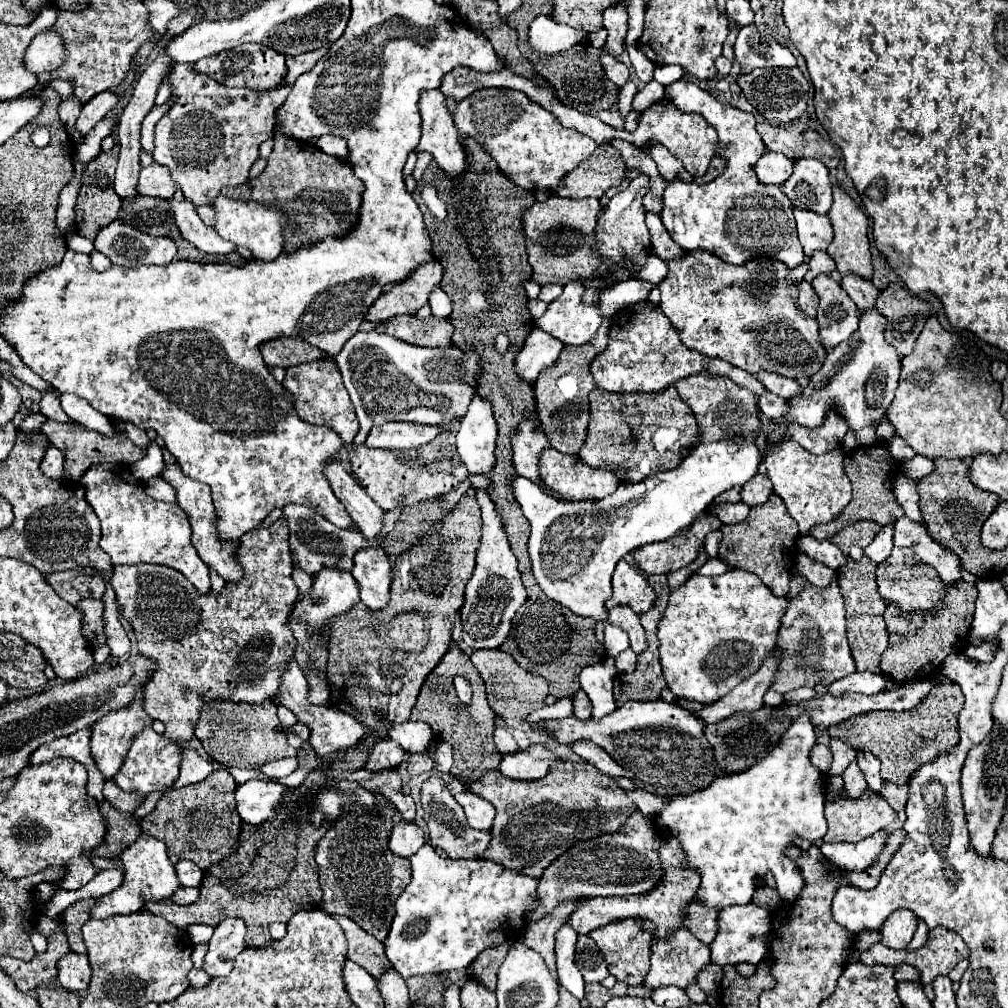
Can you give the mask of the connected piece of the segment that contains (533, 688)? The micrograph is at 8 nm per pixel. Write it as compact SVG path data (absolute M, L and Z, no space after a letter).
M480 649L474 651L470 655L470 661L474 663L474 667L478 669L478 673L482 675L484 683L486 683L486 693L488 693L488 705L492 707L492 711L512 729L520 729L520 731L530 731L532 725L526 723L526 717L536 711L546 707L546 695L548 695L548 683L542 677L536 677L528 671L524 671L508 653L500 651L500 649Z

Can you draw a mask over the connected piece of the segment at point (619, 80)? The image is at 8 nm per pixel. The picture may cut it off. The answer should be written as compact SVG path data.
M604 51L604 57L602 57L602 67L604 67L604 71L606 71L606 77L608 77L614 85L622 87L624 83L628 83L630 69L628 69L622 61L618 61L618 59L614 59L612 55L608 55L606 51Z

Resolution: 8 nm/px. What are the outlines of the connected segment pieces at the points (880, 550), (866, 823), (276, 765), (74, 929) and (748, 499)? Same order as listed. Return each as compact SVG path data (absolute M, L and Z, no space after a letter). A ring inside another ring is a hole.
M892 523L882 527L882 533L878 533L878 537L874 537L872 545L868 545L864 549L866 557L870 557L874 563L882 563L892 551Z
M830 777L828 781L828 793L832 795L832 801L826 801L826 821L828 821L828 833L824 835L824 841L848 841L848 843L856 843L862 841L870 835L874 835L876 831L884 829L884 823L888 825L890 816L896 816L882 795L874 793L870 787L866 787L866 791L856 797L844 797L840 795L844 791L844 783L842 777ZM890 811L890 813L888 813Z
M284 757L284 759L278 759L278 761L270 761L266 765L262 765L262 773L270 779L282 779L282 777L288 777L292 771L296 771L298 767L298 759L296 757Z
M94 899L76 901L60 917L62 919L62 925L64 925L64 935L68 939L68 945L76 953L86 953L86 947L84 947L84 941L82 941L82 931L80 929L90 919L90 915L88 915L90 905L94 905Z
M754 475L746 485L742 485L742 501L750 507L760 507L772 495L772 483L764 475Z

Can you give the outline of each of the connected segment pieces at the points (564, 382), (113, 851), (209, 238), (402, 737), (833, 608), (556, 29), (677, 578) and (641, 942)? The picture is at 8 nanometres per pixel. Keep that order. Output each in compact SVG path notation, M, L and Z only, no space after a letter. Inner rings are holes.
M610 321L602 323L602 329L594 335L594 341L580 345L580 347L564 347L558 361L544 369L534 383L534 395L536 395L536 413L538 421L542 423L542 431L546 433L550 445L566 455L578 455L578 449L582 447L586 439L586 425L588 425L588 393L596 387L594 379L590 377L590 361L596 353L604 351L608 345L608 331Z
M106 799L100 801L100 813L106 815L110 831L106 833L106 843L96 849L96 857L112 859L122 855L130 845L138 841L138 837L142 835L142 827L134 815L114 809Z
M168 199L176 225L180 227L180 233L186 241L190 241L196 249L210 255L230 255L236 251L236 245L230 241L224 241L212 227L208 227L196 213L194 205L190 201L176 201Z
M407 721L402 725L394 725L390 729L390 737L398 741L404 747L404 751L422 753L428 749L434 733L432 733L432 727L427 723Z
M838 583L826 589L808 585L800 597L788 601L776 647L784 651L784 659L772 689L782 695L798 687L814 687L816 683L830 685L856 671L846 637L846 605Z
M540 15L530 24L528 45L538 53L560 55L586 39L586 31L576 31L568 25L558 25L552 17Z
M698 549L696 561L692 561L692 563L690 563L688 567L684 567L684 569L676 569L676 571L668 573L668 585L670 585L670 591L674 591L674 589L678 589L680 585L684 585L686 579L688 579L690 575L694 575L694 573L706 563L706 559L708 559L706 549Z
M622 919L622 921L612 921L604 927L598 927L588 933L590 939L598 945L602 951L610 973L618 981L626 981L628 985L640 985L642 977L650 971L650 955L652 955L652 933L644 929L642 919Z

